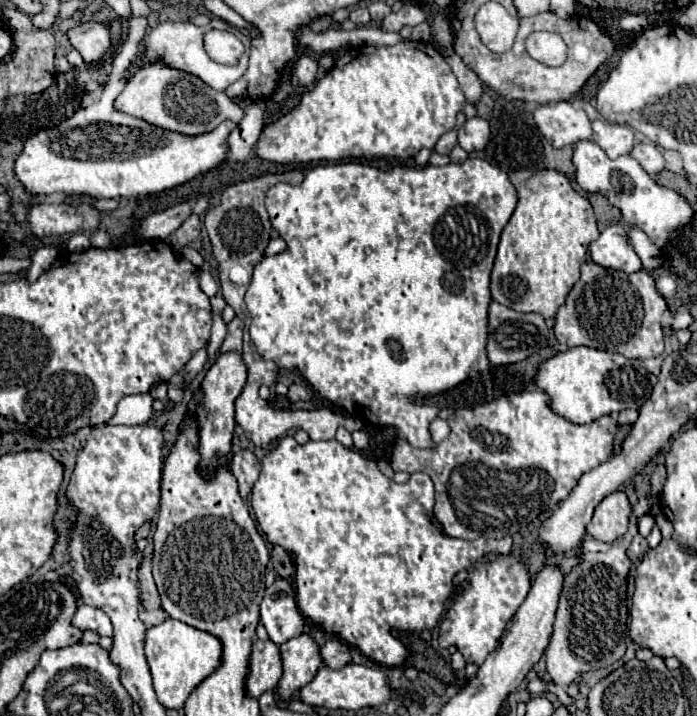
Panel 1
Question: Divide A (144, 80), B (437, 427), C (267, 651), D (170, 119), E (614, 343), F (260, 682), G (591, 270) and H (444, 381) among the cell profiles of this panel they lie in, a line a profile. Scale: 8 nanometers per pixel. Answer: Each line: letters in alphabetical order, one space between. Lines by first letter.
A D
B
C F
E G
H

